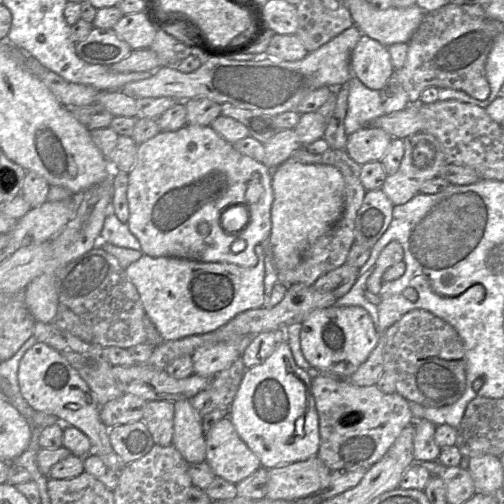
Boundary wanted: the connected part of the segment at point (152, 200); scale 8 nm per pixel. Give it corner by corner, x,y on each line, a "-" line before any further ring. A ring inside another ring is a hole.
186,124
176,131
160,131
156,136
138,145
136,162
128,173
127,200
129,207
129,218
126,224
128,225
130,232
138,239
143,254
151,257
176,257
199,262
224,262
250,268
254,267
258,262
258,258
255,253
255,246
258,244
267,244
271,233
271,207
273,202
272,170
263,163
241,154
235,149
233,144
221,137
211,126
-
253,174
259,175
259,182
262,185
262,195
257,202
247,203
245,194
248,183
-
234,205
244,205
246,207
246,211
241,211
244,213
244,220
248,214
248,222
243,229
239,231
238,228
242,225
239,220
232,217
229,221
229,227
234,229
234,231
230,232
226,231
222,227
221,216
227,208

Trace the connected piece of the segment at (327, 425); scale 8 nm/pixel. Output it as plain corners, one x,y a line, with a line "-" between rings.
317,375
311,380
319,418
318,457
332,471
371,468
393,445
402,430
414,423
409,401
397,392
387,394
378,386
358,386
347,379

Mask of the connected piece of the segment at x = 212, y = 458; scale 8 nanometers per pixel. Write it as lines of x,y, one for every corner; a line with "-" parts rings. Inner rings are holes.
226,417
205,435
206,462
217,477
237,484
261,467
258,456
238,435

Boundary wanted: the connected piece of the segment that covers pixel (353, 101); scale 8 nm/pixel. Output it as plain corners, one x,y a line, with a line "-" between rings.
352,72
348,80
348,106
344,121
348,135
370,126
378,117
385,115
380,91
367,88

